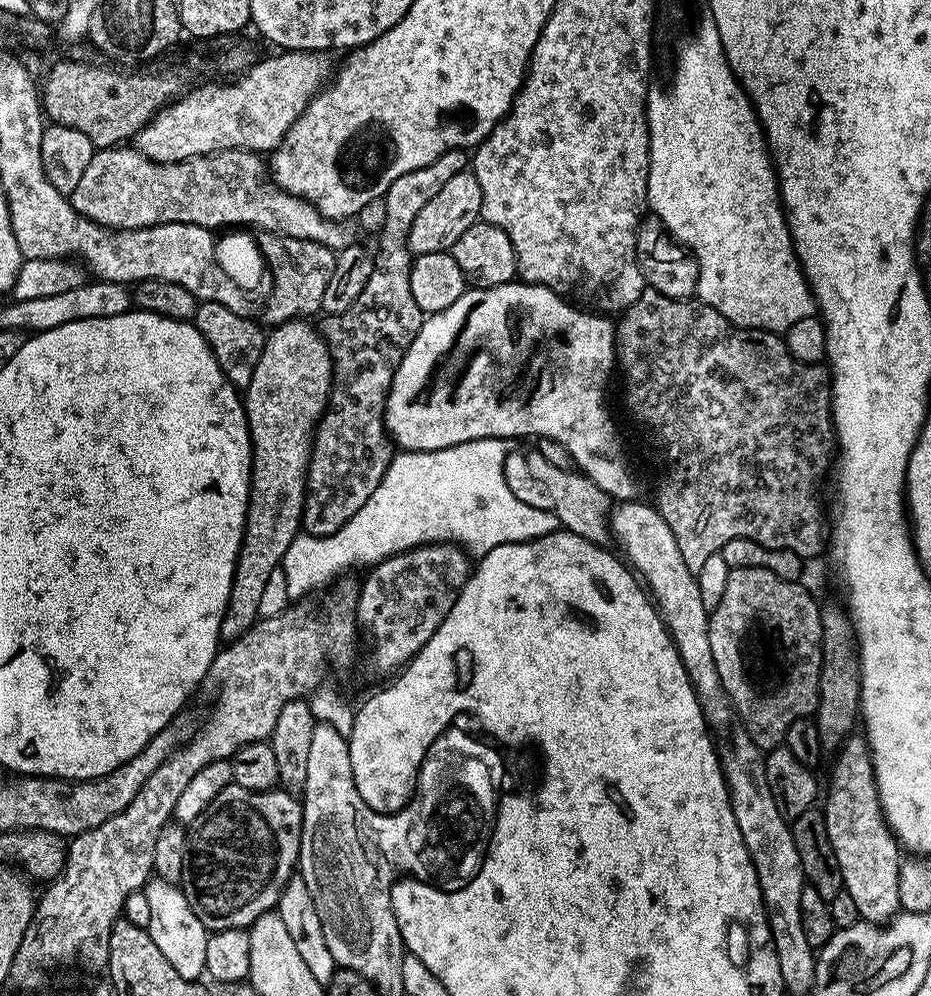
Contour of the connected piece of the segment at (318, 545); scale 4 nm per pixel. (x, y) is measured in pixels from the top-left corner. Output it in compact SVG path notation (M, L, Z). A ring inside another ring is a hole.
M494 438L471 440L429 452L397 451L378 490L374 490L366 506L362 506L362 510L358 510L342 530L329 536L301 534L290 542L279 566L286 574L289 601L297 602L327 589L355 564L375 566L387 556L395 556L397 552L405 552L419 544L459 544L469 557L479 558L499 544L521 544L523 540L537 540L557 531L561 522L553 512L526 506L526 502L518 502L518 498L510 494L510 486L506 486L504 477L504 459L509 451L505 441Z

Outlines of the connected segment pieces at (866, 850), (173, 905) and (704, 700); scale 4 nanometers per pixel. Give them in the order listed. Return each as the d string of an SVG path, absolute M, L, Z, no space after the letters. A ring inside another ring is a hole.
M860 734L849 736L840 745L834 759L836 759L836 765L832 768L832 781L828 784L828 801L822 804L822 811L826 818L826 834L830 834L830 846L834 846L838 866L842 870L844 891L850 894L850 898L854 898L854 906L858 906L860 919L874 924L886 924L901 911L899 868L902 861L902 845L886 822L884 810L880 805L872 754L868 749L867 739Z
M152 878L143 891L150 902L150 922L147 929L150 938L154 938L154 946L162 950L166 962L170 962L170 966L174 966L174 970L178 970L182 978L200 980L205 975L209 929L204 927L198 914L194 914L183 891L173 881Z
M620 502L611 509L611 535L614 540L616 536L623 559L646 585L659 611L660 619L667 626L682 658L682 666L686 666L686 674L700 700L700 708L704 712L704 720L709 729L724 728L734 720L734 709L728 695L724 693L722 678L718 678L714 654L710 654L710 614L706 606L702 606L702 594L698 590L696 573L692 572L690 566L686 566L686 561L682 559L682 553L678 551L678 542L674 542L674 534L670 531L670 526L666 526L666 518L662 518L662 514L658 514L658 510L651 503L636 503Z

